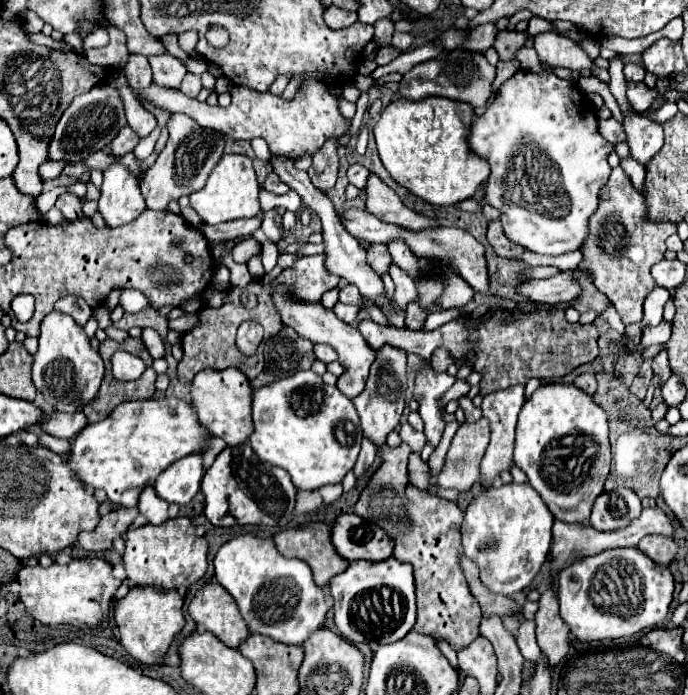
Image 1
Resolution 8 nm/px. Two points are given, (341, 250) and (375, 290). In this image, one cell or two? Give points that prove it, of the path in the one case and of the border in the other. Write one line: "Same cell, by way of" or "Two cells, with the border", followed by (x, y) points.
Same cell, by way of (340, 251)

